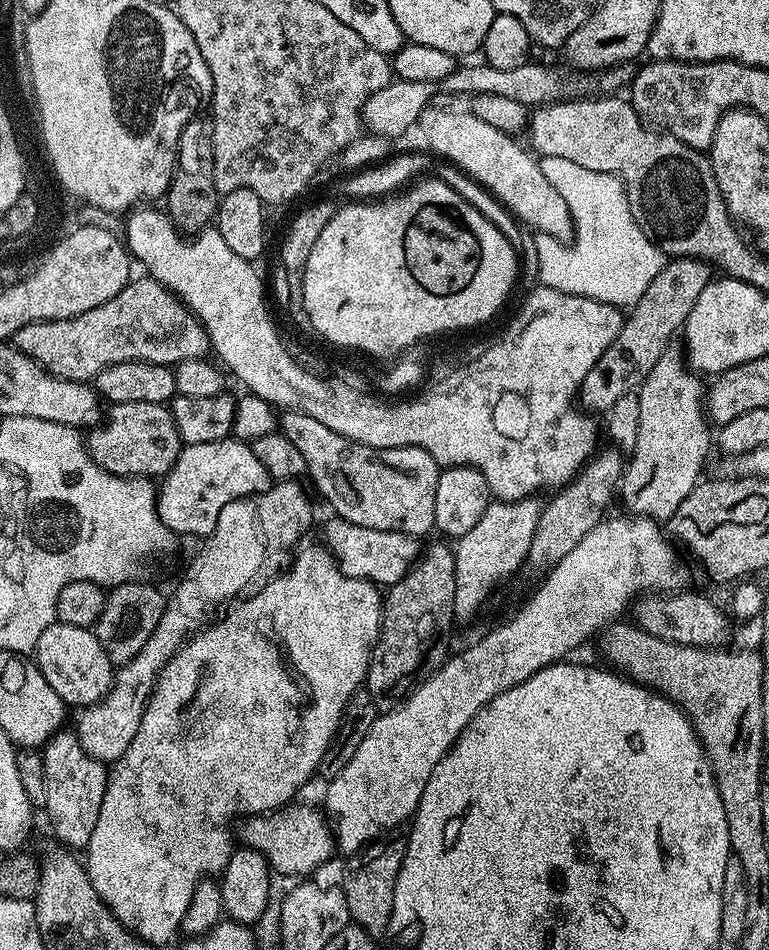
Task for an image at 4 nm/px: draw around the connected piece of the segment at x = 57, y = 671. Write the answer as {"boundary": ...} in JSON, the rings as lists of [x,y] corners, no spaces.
{"boundary":[[[59,622],[46,626],[34,649],[34,663],[46,682],[54,686],[54,694],[58,694],[58,698],[62,698],[68,706],[96,704],[112,685],[112,659],[108,657],[106,650],[102,650],[102,642],[98,642],[92,628],[66,626]]]}

